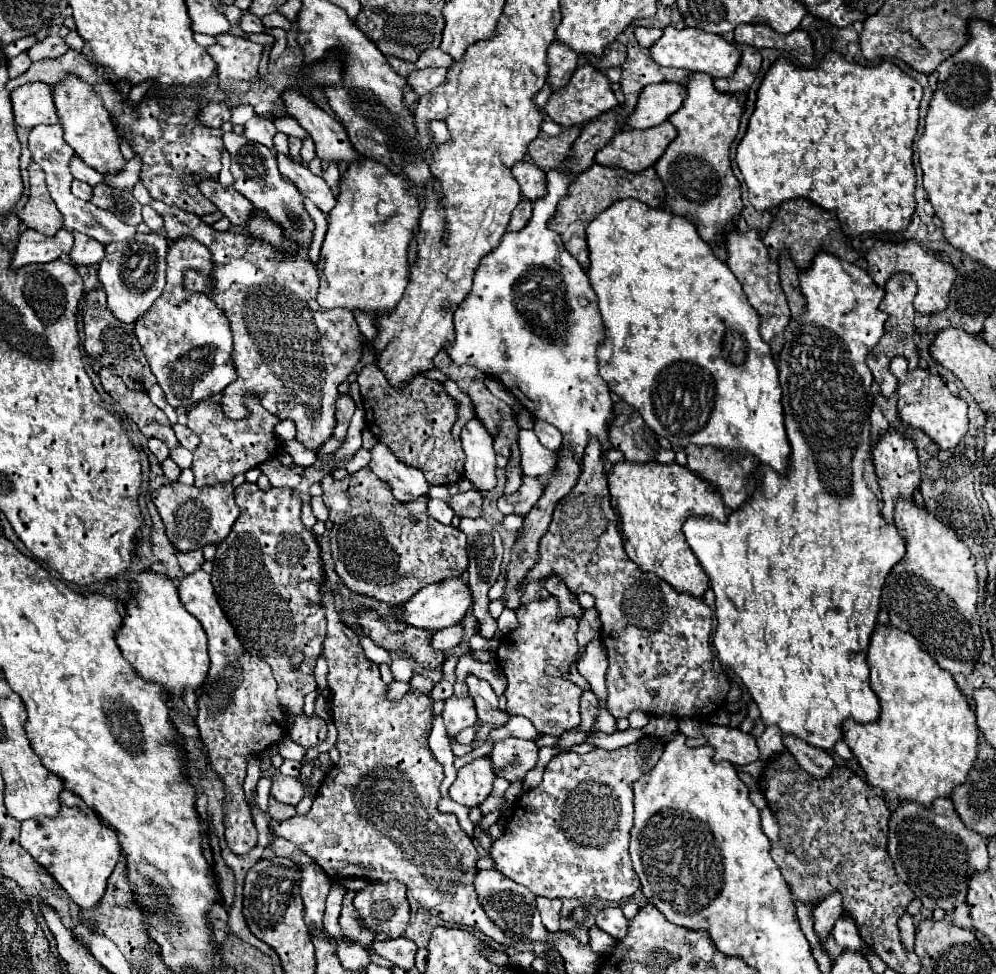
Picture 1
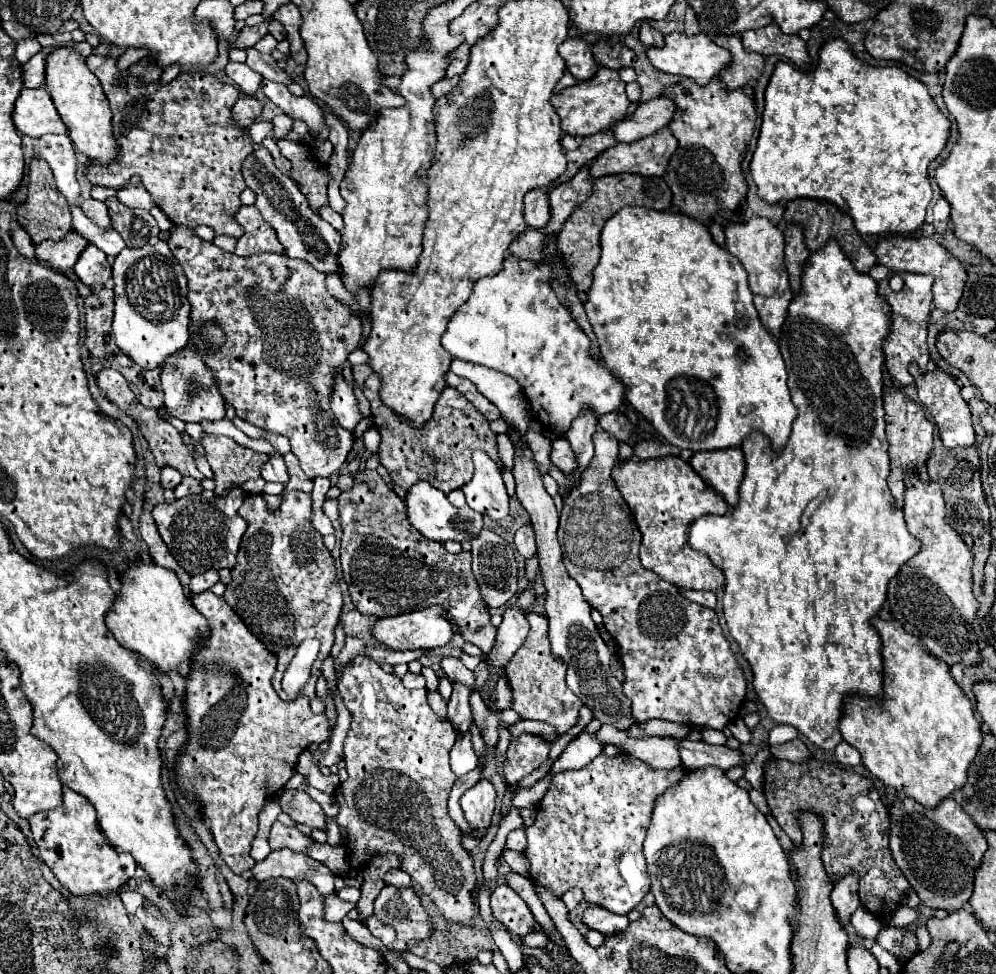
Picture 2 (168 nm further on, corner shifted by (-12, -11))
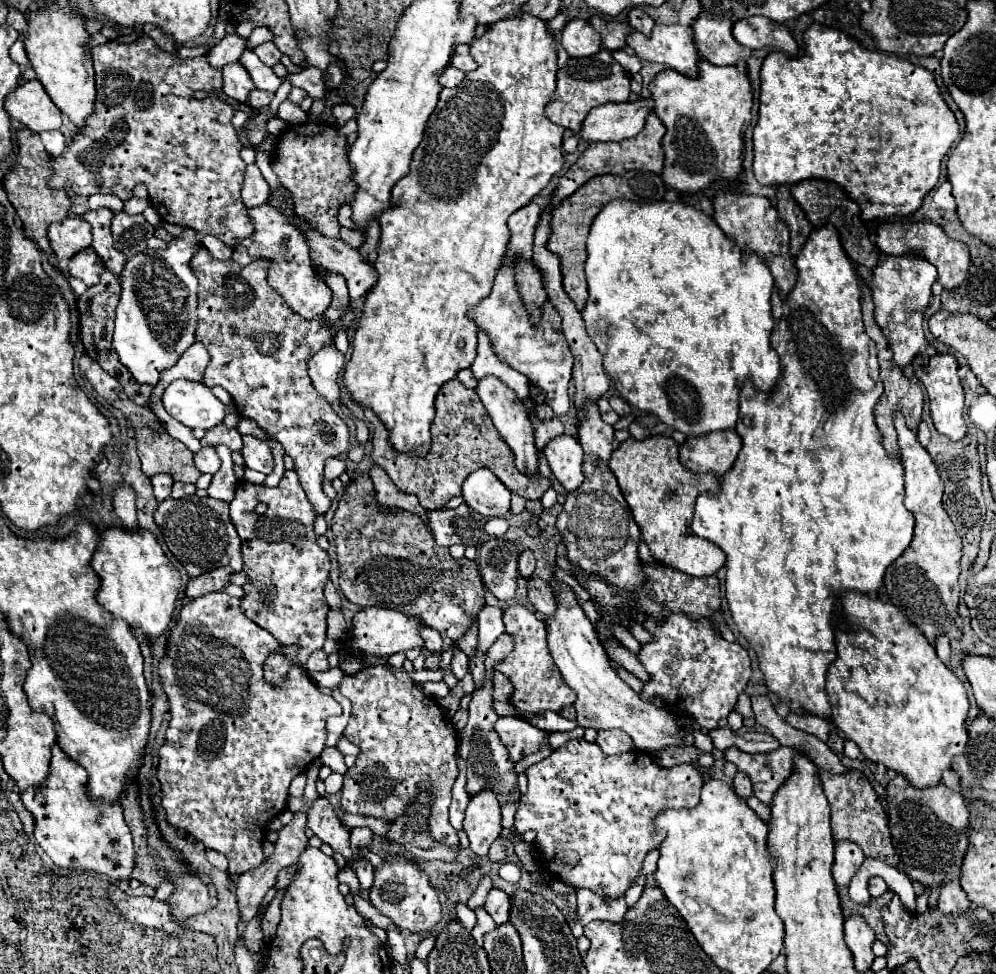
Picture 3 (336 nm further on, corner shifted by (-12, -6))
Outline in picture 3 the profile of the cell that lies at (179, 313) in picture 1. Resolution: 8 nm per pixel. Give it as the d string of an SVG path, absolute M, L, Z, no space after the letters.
M172 381L164 391L162 403L174 419L190 429L212 429L222 423L226 415L226 405L214 397L212 389L202 381Z

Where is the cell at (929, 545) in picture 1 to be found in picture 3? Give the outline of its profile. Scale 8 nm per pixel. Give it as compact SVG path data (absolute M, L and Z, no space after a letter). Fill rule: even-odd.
M896 413L894 425L898 431L898 445L906 475L904 505L908 511L912 511L916 519L916 529L910 547L886 569L884 585L890 601L926 635L930 643L934 643L940 635L948 637L950 641L960 641L962 631L956 627L954 619L958 617L960 603L958 575L962 559L962 539L958 537L954 523L942 507L942 479L936 471L934 461L930 459L928 451L918 443L916 435L906 427L900 413ZM922 599L928 603L922 603Z

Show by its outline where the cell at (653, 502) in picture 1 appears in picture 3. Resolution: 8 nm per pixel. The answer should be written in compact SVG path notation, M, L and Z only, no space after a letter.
M654 435L644 441L626 439L610 457L610 471L620 483L632 517L636 519L642 539L656 561L686 571L692 577L716 575L724 567L726 555L714 543L692 535L690 521L694 501L700 493L720 493L720 481L714 475L694 475L678 461L678 443L672 437Z

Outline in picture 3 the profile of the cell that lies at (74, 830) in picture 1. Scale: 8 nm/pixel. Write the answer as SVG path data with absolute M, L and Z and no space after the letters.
M54 745L50 761L50 777L36 791L26 791L22 797L24 807L32 813L36 827L34 837L46 855L60 869L94 871L110 881L130 881L134 871L134 845L128 825L122 817L118 803L94 803L86 795L88 773L84 767L66 757L66 753Z

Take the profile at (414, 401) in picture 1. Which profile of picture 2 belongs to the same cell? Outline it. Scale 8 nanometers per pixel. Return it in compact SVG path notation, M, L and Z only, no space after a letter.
M370 374L364 384L364 396L370 402L376 430L382 436L378 460L388 470L392 482L402 490L408 492L416 482L426 480L448 496L452 490L462 488L472 478L474 450L484 450L502 468L496 448L496 434L490 430L490 422L478 410L474 410L474 406L456 388L446 386L442 390L434 406L434 416L428 424L424 424L424 428L412 428L408 422L400 420L400 416L396 416L390 408L386 408L378 396L378 388L380 378L376 378L376 374Z

